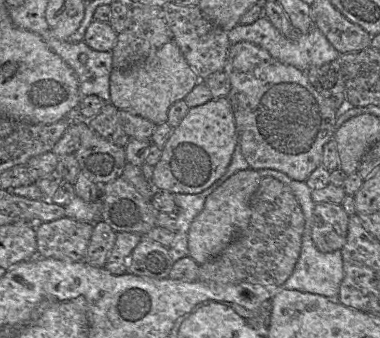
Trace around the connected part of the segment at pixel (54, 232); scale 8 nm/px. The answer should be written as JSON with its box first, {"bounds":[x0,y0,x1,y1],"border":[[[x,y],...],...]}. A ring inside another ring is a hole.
{"bounds":[36,217,94,261],"border":[[[63,217],[36,225],[37,257],[83,261],[94,224]]]}

